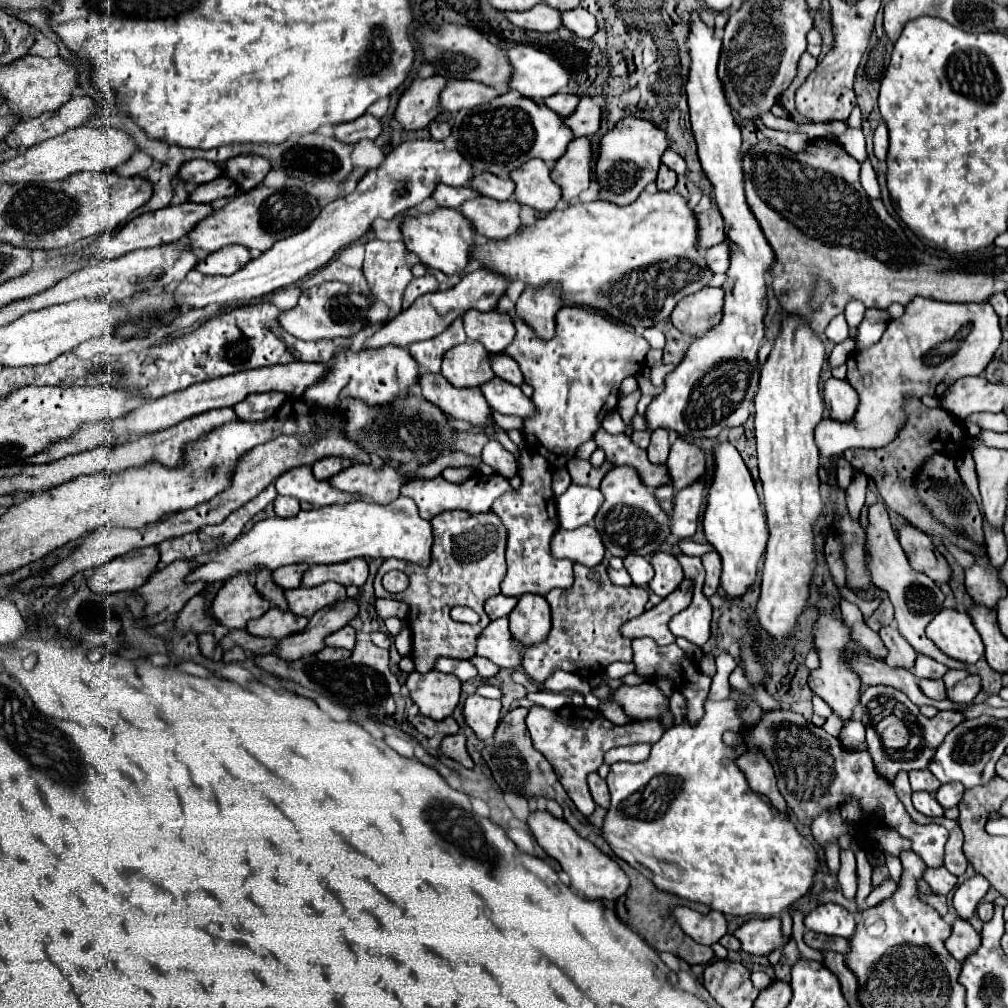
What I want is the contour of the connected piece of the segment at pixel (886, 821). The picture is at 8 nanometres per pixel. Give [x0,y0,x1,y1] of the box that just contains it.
[744,709,948,867]

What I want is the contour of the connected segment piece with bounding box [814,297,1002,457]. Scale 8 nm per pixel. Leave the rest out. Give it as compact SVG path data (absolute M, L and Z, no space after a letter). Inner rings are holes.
M914 297L900 319L892 319L882 335L882 339L868 347L868 349L856 349L846 365L848 365L848 381L858 393L858 407L850 421L820 421L816 425L814 437L820 455L832 457L842 455L850 447L884 447L894 437L896 431L900 431L904 423L904 411L902 403L906 397L922 397L932 395L940 399L946 389L956 383L960 377L966 375L980 375L990 359L994 357L996 349L1000 347L1002 331L998 315L994 313L990 303L944 303L944 301L932 301L926 297Z

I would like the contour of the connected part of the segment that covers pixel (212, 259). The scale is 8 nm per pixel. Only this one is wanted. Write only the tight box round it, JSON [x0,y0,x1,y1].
[196,245,252,275]

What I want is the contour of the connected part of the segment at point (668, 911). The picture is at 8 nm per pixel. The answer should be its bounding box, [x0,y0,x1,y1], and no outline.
[626,873,714,965]

